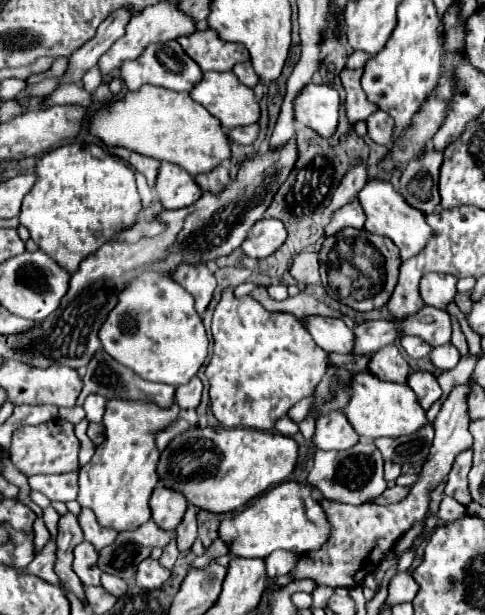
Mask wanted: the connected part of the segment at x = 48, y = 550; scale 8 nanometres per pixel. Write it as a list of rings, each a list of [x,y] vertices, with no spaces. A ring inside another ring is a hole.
[[[48,542],[44,546],[44,550],[26,566],[26,572],[34,574],[34,576],[38,576],[38,578],[42,578],[42,580],[46,580],[50,584],[56,584],[58,576],[54,574],[54,560],[56,560],[54,550],[56,550],[56,544]]]

